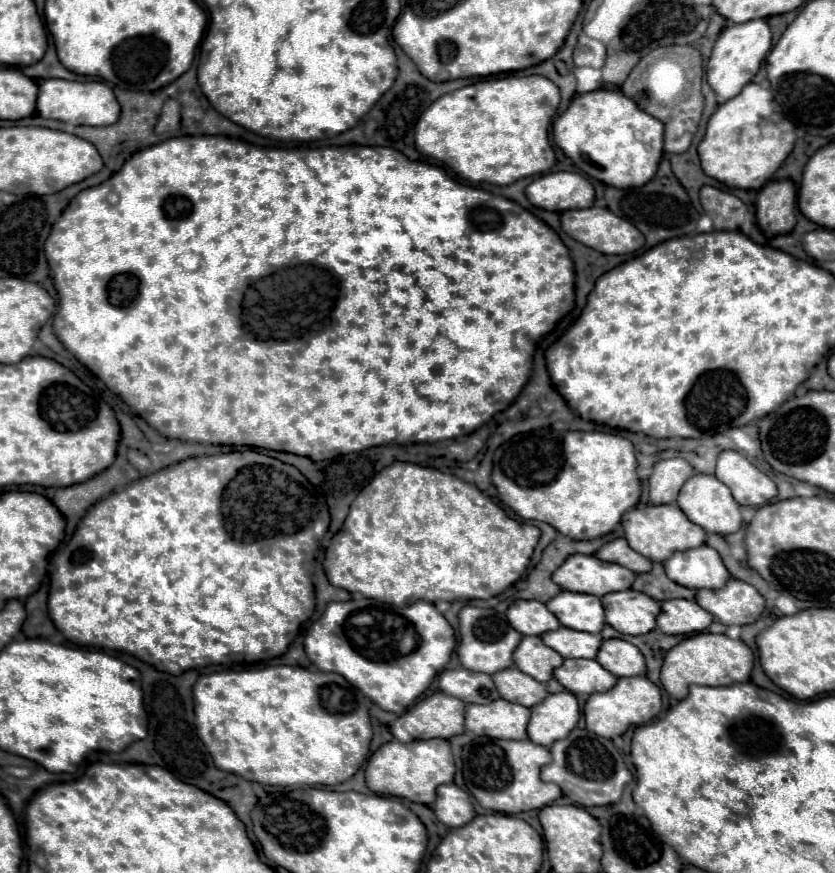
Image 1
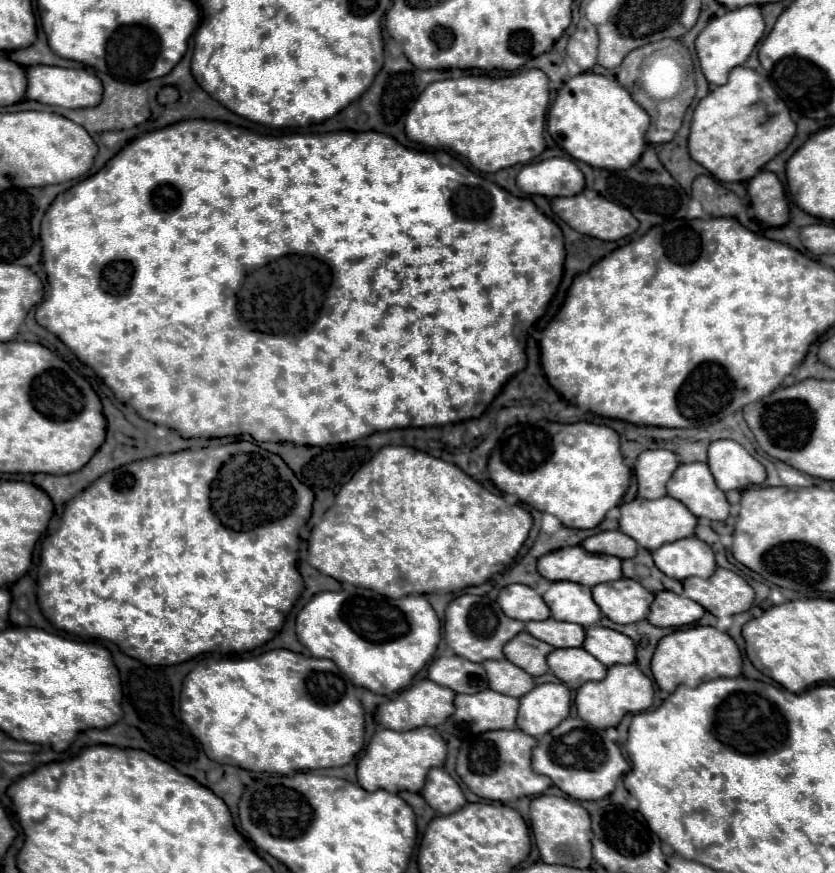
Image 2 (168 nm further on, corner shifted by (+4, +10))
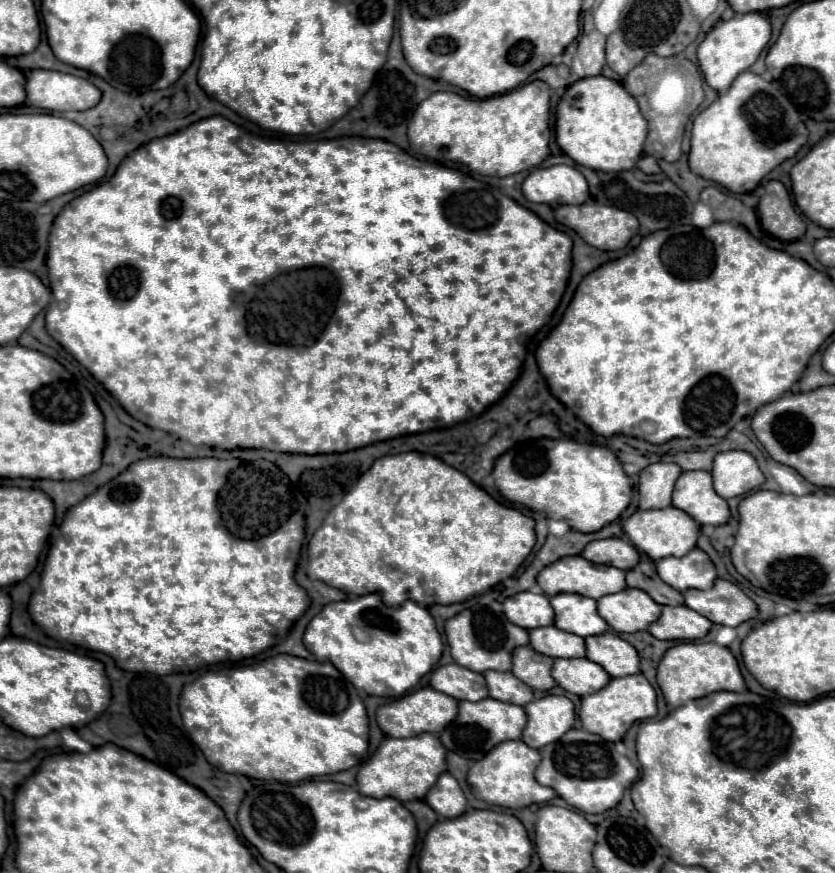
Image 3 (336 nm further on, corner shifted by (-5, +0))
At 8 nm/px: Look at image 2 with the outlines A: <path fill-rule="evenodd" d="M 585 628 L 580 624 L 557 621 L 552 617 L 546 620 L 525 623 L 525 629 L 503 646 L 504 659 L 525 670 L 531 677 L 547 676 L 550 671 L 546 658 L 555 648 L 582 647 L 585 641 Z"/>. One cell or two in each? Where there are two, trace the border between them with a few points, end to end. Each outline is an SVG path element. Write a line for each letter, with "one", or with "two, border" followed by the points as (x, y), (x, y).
A: two, border (523, 631), (549, 643), (554, 648)

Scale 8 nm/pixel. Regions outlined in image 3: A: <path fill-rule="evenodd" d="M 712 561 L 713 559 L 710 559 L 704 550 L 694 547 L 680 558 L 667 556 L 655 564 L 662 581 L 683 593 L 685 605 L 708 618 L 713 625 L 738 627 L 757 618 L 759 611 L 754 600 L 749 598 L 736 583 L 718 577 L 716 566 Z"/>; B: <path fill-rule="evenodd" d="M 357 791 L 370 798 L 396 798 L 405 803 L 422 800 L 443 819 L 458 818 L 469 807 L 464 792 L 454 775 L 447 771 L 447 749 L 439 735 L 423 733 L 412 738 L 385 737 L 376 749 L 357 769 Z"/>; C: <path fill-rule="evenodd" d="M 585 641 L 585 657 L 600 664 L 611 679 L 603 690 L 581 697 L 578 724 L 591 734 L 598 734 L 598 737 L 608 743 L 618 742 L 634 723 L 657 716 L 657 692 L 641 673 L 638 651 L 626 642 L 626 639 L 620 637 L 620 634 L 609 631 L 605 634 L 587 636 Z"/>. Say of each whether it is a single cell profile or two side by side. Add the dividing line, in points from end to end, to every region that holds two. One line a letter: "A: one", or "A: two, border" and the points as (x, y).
A: two, border (719, 577), (707, 589), (691, 588), (683, 593)
B: two, border (446, 771), (443, 771), (438, 776), (437, 780), (423, 797), (423, 801)
C: two, border (640, 673), (625, 675), (611, 678)

